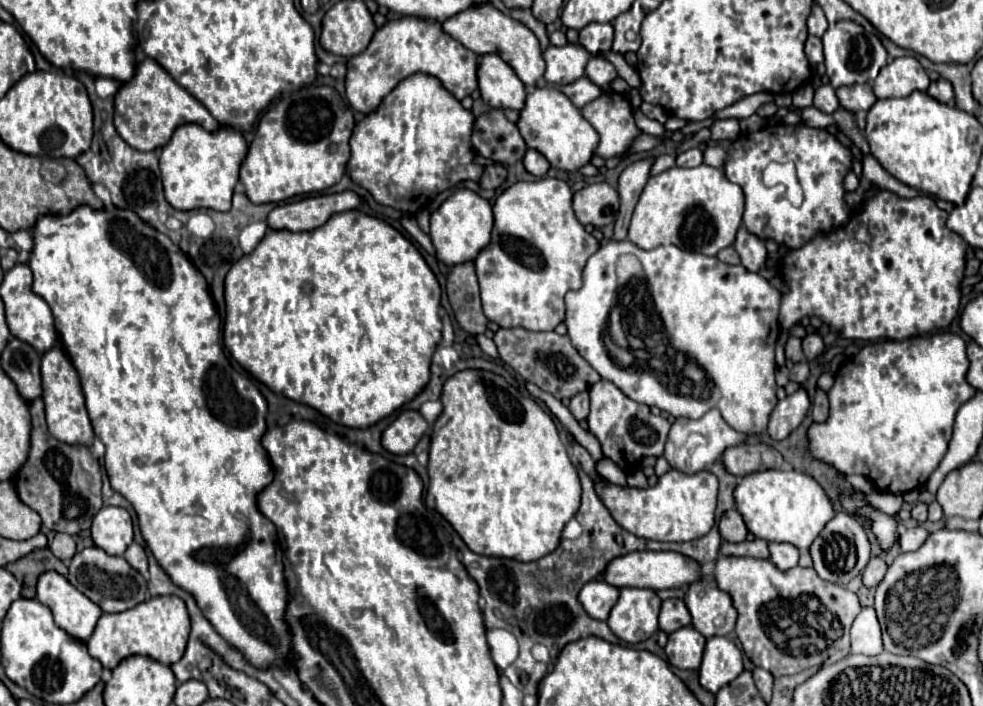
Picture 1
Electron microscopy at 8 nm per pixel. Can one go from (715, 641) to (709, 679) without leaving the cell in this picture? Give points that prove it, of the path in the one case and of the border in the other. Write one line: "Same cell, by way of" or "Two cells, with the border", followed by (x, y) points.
Same cell, by way of (712, 660)

